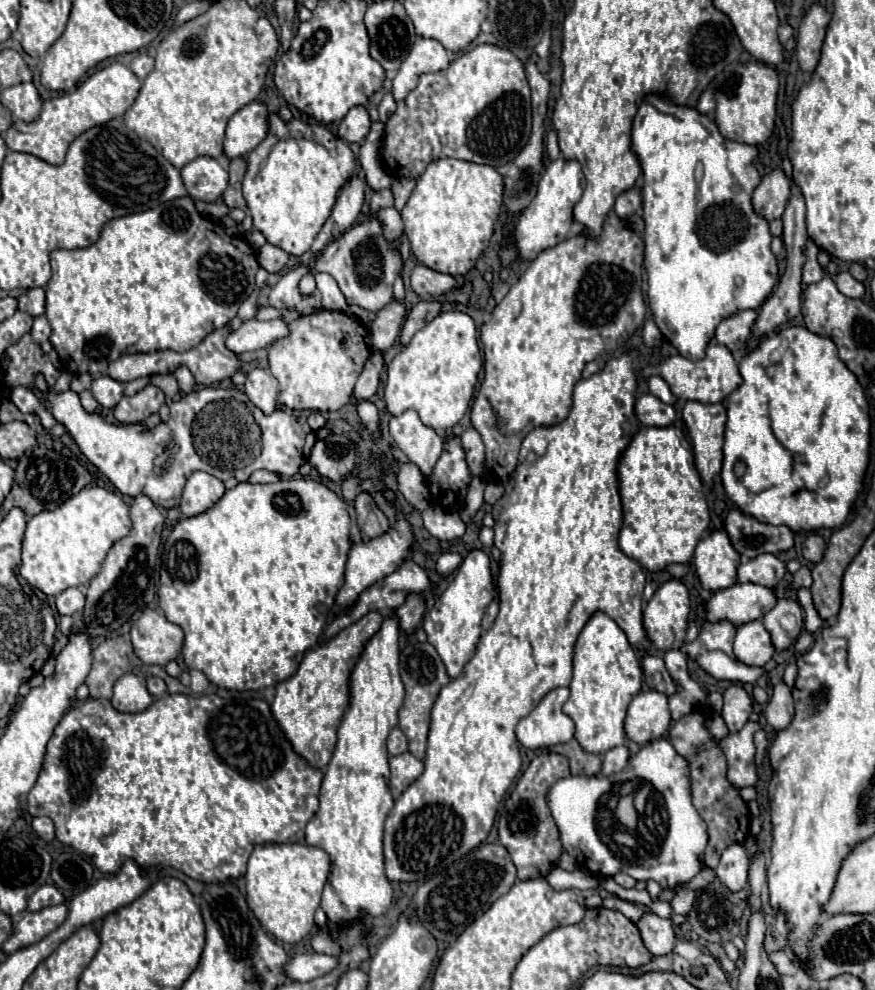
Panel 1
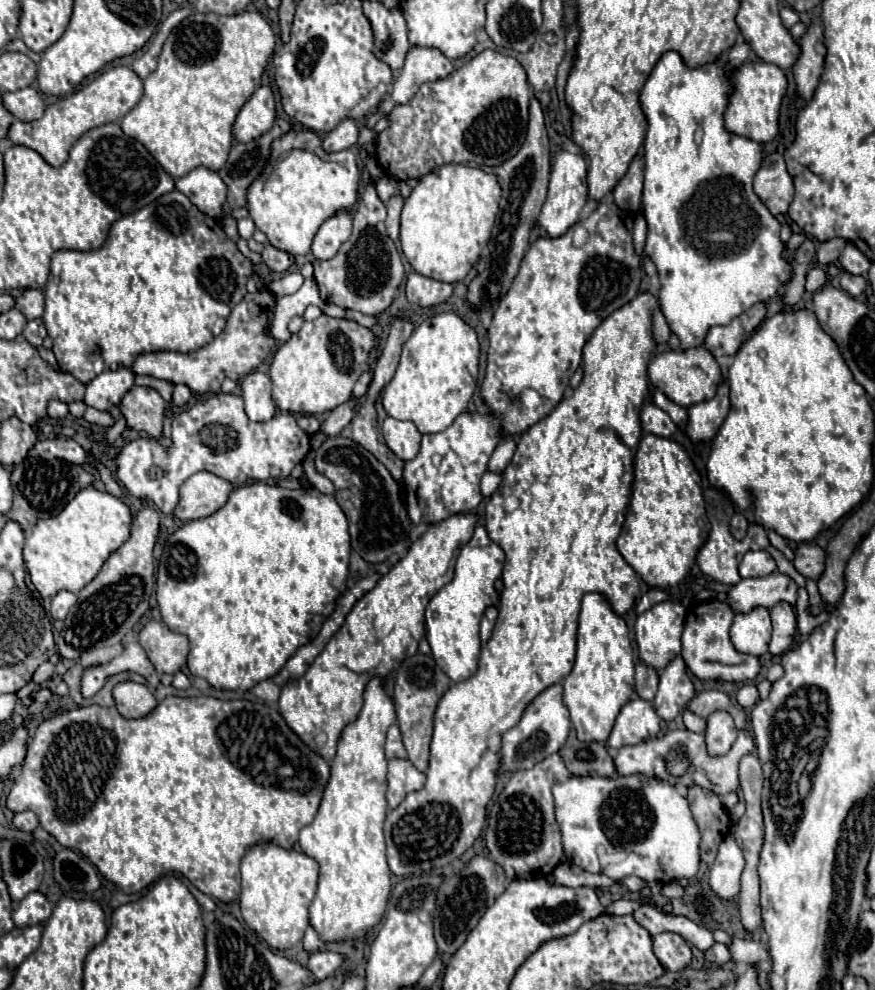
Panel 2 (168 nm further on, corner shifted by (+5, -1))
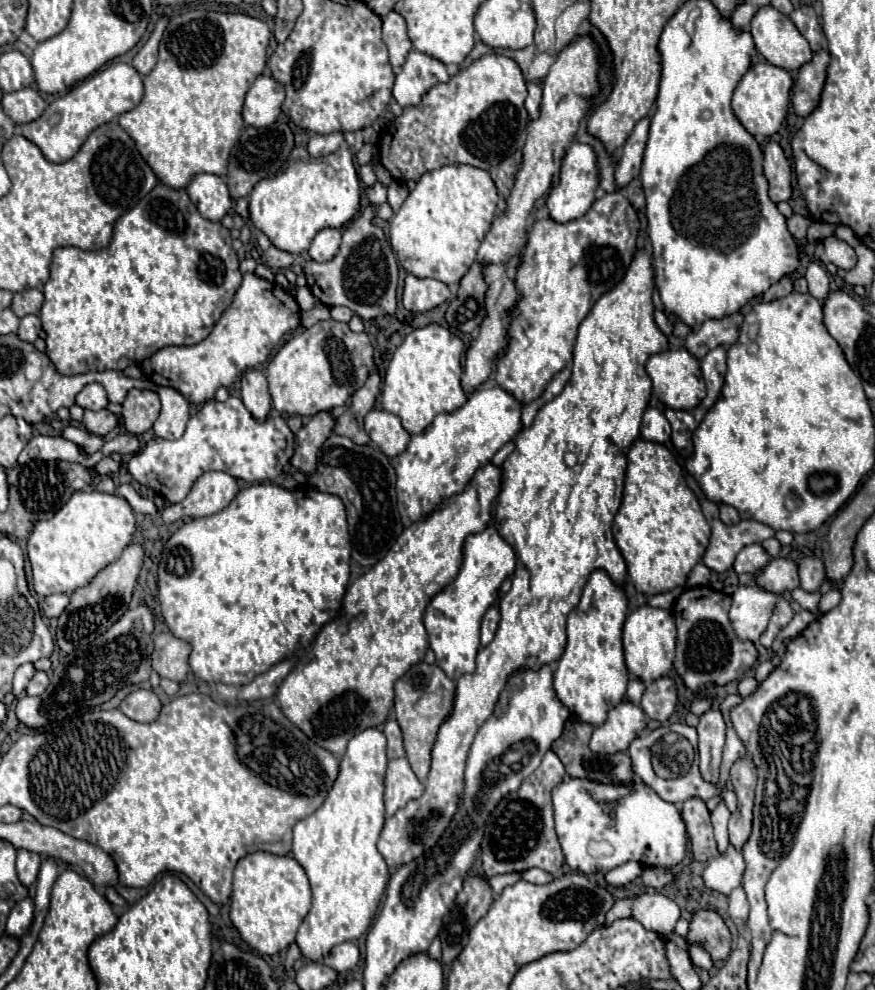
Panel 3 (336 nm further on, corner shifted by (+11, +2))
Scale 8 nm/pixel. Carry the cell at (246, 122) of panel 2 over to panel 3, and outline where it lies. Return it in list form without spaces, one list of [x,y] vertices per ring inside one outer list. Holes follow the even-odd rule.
[[[259,76],[249,88],[243,104],[243,122],[251,128],[271,126],[283,104],[283,86],[271,76]]]

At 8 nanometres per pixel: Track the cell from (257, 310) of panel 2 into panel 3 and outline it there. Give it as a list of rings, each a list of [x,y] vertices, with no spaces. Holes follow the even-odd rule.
[[[243,274],[243,284],[235,292],[231,306],[223,312],[221,320],[215,324],[213,332],[203,342],[199,342],[195,346],[161,348],[159,352],[155,352],[153,356],[149,356],[141,362],[141,370],[157,386],[171,386],[171,388],[179,390],[189,402],[203,404],[215,396],[215,390],[219,386],[231,386],[245,370],[263,364],[271,356],[271,352],[279,344],[279,340],[287,332],[291,332],[299,326],[299,310],[301,308],[299,308],[297,300],[289,292],[285,292],[279,284],[267,282],[255,274]]]

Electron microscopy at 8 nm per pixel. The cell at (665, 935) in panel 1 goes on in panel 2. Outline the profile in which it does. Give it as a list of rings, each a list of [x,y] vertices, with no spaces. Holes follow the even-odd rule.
[[[659,933],[653,937],[655,955],[667,971],[681,971],[691,963],[691,949],[681,951],[685,939],[677,933]]]

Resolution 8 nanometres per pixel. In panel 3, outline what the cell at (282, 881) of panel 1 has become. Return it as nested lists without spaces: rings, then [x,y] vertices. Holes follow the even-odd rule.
[[[253,852],[243,856],[235,866],[233,878],[233,896],[231,896],[231,922],[239,930],[241,938],[257,952],[273,956],[279,950],[285,950],[297,936],[297,928],[311,908],[311,888],[303,866],[293,856],[277,856],[271,852]]]

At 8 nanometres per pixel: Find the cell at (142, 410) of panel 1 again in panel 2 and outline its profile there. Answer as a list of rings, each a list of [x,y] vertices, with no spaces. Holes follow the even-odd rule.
[[[133,387],[121,399],[121,413],[127,419],[127,425],[135,431],[159,437],[163,429],[163,413],[167,403],[155,389]]]

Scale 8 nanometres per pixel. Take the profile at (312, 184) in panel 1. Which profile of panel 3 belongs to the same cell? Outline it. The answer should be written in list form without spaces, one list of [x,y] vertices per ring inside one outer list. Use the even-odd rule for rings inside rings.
[[[348,149],[309,160],[288,158],[285,168],[255,184],[249,194],[251,222],[271,240],[279,250],[299,254],[309,248],[313,236],[323,228],[341,228],[359,210],[359,178],[353,164],[353,154]]]

